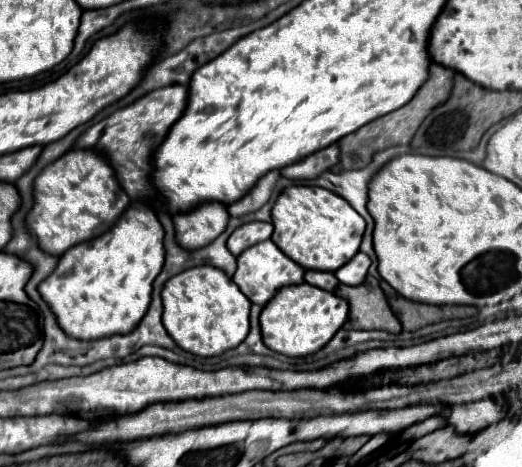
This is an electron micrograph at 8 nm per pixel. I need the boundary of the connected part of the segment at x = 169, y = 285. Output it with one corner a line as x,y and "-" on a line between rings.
199,265
191,267
175,277
171,277
163,287
163,325
173,341
199,357
221,355
229,349
235,349
249,333
249,309
251,301
241,293
231,277
225,277
225,271

